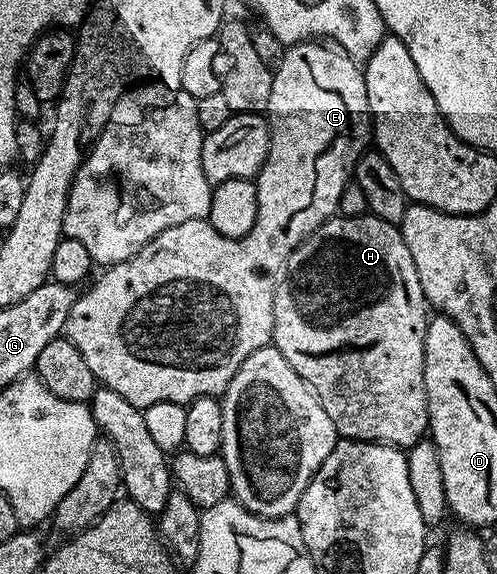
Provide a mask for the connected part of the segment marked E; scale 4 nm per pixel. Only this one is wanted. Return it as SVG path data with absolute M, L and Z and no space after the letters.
M306 41L294 43L288 48L283 61L273 72L271 85L271 101L267 112L269 120L269 148L267 157L261 166L261 172L255 177L257 185L257 216L255 225L251 225L251 233L241 239L223 237L213 228L208 218L183 221L183 225L175 225L163 233L156 235L145 247L139 248L127 261L114 263L101 275L101 280L90 289L81 293L70 311L65 323L64 334L79 349L83 359L90 366L91 373L104 386L119 393L131 405L142 409L155 405L156 402L177 402L188 405L194 399L205 396L220 397L224 395L231 377L255 353L255 349L270 346L273 337L273 302L277 292L277 284L283 275L283 268L289 262L289 255L315 229L319 229L328 219L338 214L337 206L343 189L353 179L353 168L358 159L365 154L371 139L371 120L369 118L369 102L367 101L367 85L365 72L347 52L336 45L325 41Z

